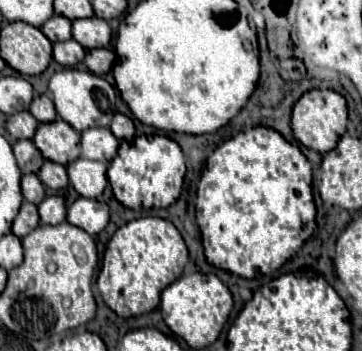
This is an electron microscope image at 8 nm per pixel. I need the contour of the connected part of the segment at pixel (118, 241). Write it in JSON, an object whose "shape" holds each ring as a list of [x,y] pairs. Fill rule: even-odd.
{"shape":[[[142,217],[122,225],[106,245],[96,287],[104,303],[120,317],[138,317],[158,307],[160,293],[182,275],[188,249],[180,231],[166,219]]]}

